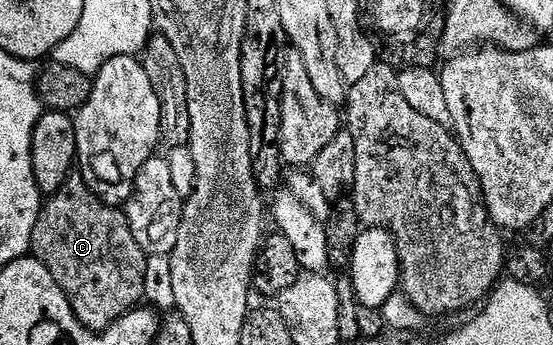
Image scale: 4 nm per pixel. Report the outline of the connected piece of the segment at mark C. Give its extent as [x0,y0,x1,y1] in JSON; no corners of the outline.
[30,177,149,329]

